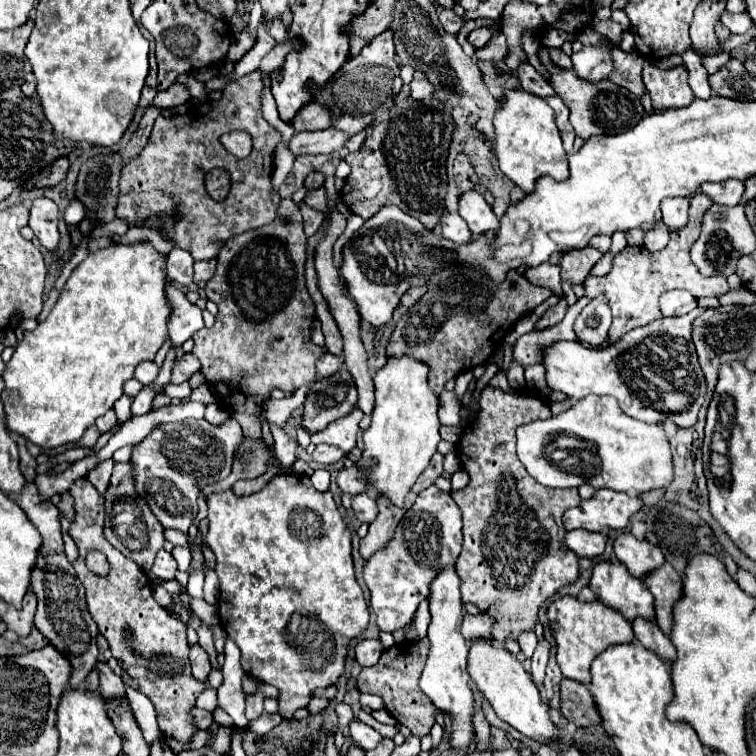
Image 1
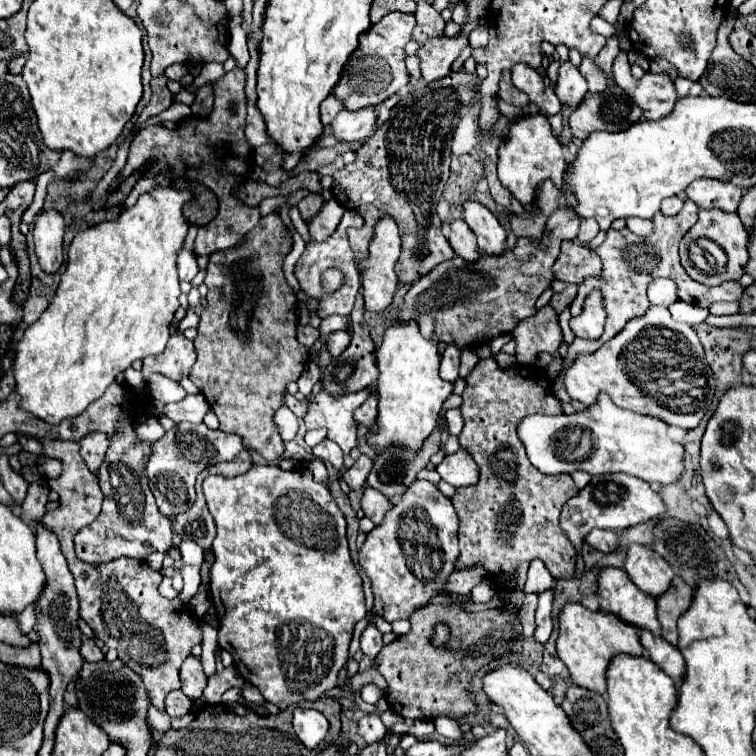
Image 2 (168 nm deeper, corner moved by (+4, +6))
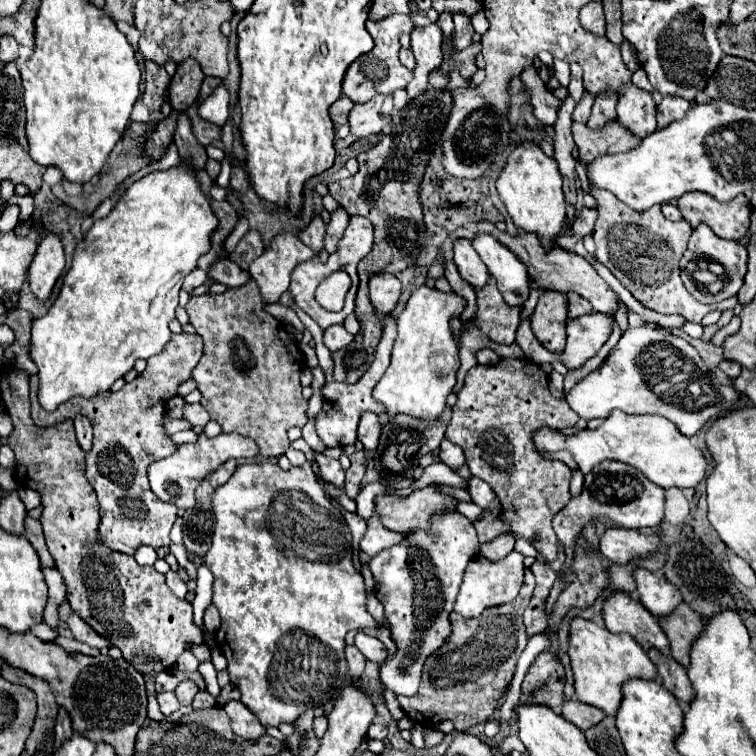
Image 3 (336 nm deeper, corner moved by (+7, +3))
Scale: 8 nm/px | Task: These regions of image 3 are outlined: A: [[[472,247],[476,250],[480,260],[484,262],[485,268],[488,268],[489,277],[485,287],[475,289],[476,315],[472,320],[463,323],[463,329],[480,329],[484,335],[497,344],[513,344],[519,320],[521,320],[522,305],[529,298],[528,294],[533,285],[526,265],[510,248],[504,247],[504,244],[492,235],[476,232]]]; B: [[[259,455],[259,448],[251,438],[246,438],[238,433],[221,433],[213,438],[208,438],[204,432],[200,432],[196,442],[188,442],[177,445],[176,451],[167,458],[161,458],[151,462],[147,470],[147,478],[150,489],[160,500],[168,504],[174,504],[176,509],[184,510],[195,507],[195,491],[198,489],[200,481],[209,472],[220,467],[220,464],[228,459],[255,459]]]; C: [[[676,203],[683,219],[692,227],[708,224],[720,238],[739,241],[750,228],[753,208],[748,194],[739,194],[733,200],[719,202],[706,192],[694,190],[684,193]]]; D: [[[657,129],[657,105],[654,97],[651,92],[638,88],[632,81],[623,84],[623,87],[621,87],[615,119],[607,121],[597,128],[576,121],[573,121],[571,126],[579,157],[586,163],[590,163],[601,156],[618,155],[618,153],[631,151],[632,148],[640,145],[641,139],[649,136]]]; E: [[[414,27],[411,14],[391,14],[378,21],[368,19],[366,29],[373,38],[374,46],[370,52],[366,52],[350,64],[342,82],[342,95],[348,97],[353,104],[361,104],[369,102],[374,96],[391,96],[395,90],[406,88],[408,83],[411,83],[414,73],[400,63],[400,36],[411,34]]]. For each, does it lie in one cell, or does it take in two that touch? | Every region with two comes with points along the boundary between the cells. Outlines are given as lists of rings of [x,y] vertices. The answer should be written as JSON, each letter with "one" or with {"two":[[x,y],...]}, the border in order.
{"A":{"two":[[489,275],[495,280],[496,287],[506,303],[513,306],[521,306]]},"B":"one","C":"one","D":{"two":[[615,118],[628,129],[641,138]]},"E":"one"}

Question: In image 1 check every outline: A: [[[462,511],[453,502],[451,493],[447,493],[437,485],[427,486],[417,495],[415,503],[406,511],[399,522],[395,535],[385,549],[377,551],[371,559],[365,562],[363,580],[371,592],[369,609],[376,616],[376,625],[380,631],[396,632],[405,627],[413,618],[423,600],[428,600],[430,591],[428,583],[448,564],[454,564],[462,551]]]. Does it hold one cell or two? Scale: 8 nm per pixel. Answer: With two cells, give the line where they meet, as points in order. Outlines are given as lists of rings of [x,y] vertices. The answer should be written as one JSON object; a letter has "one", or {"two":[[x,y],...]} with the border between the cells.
{"A":"one"}

